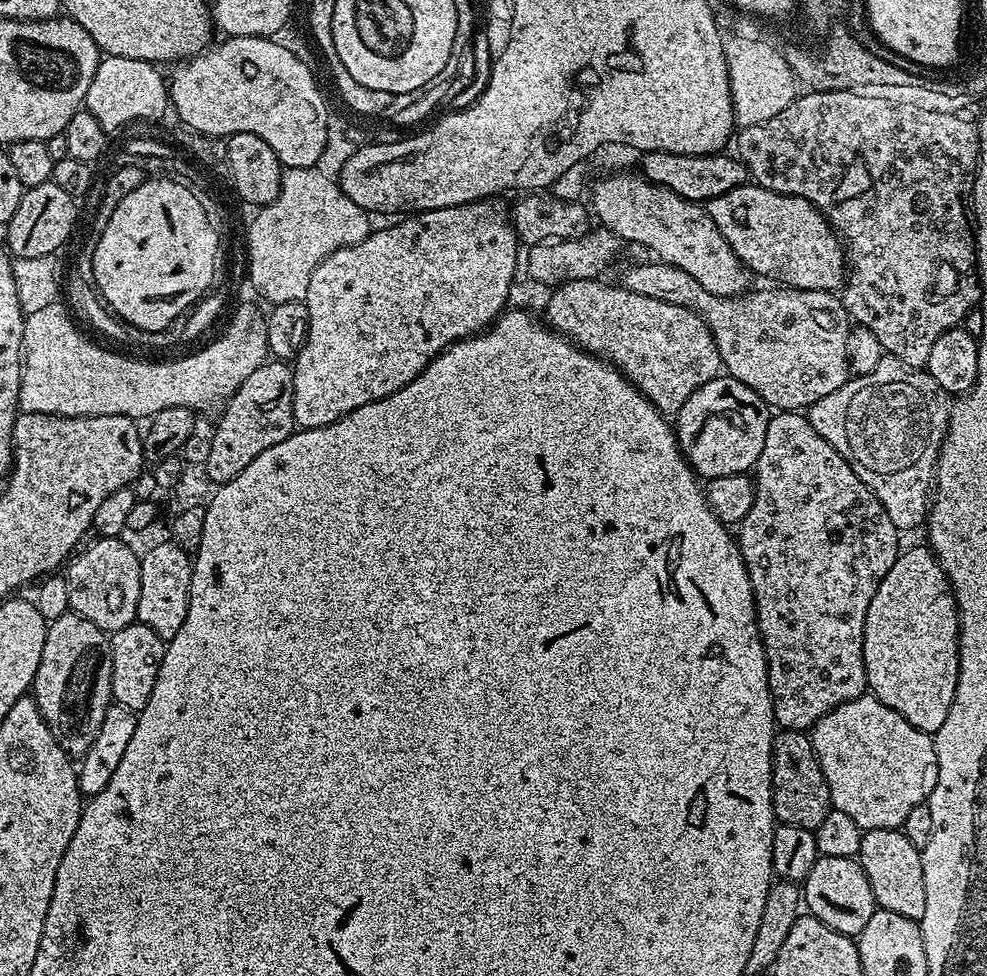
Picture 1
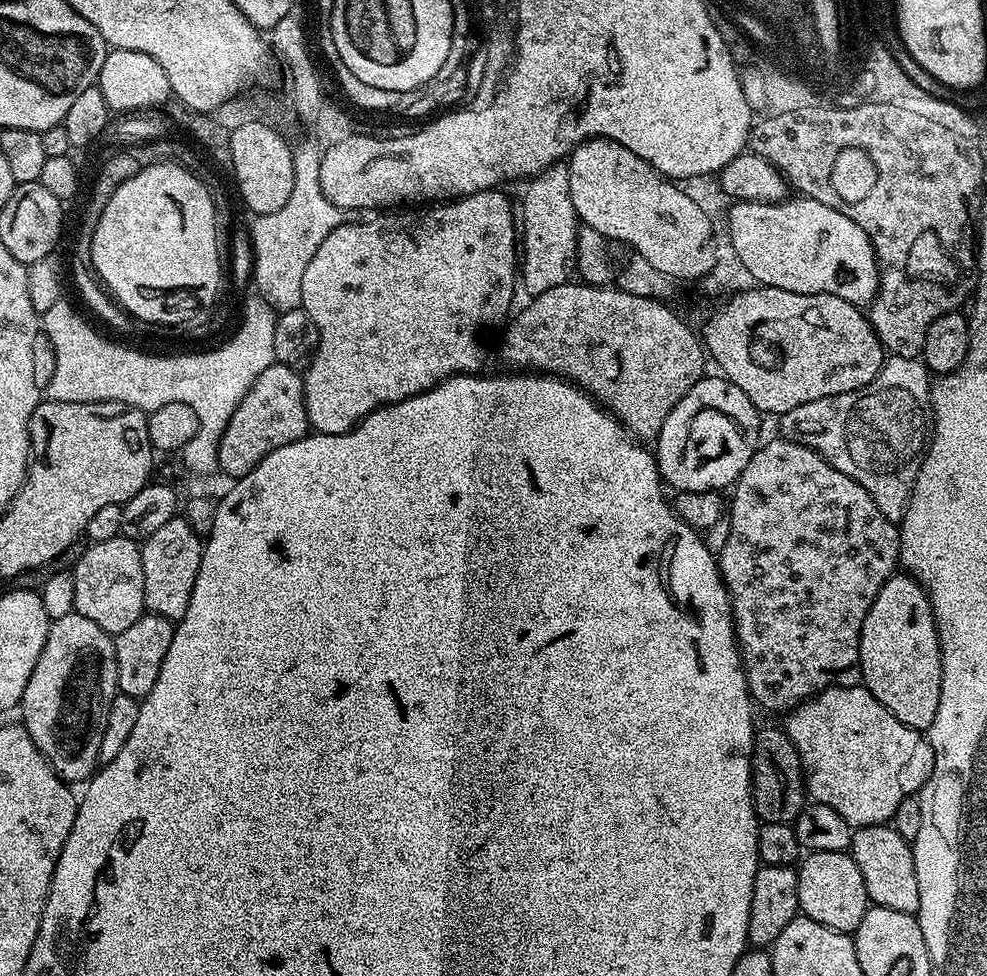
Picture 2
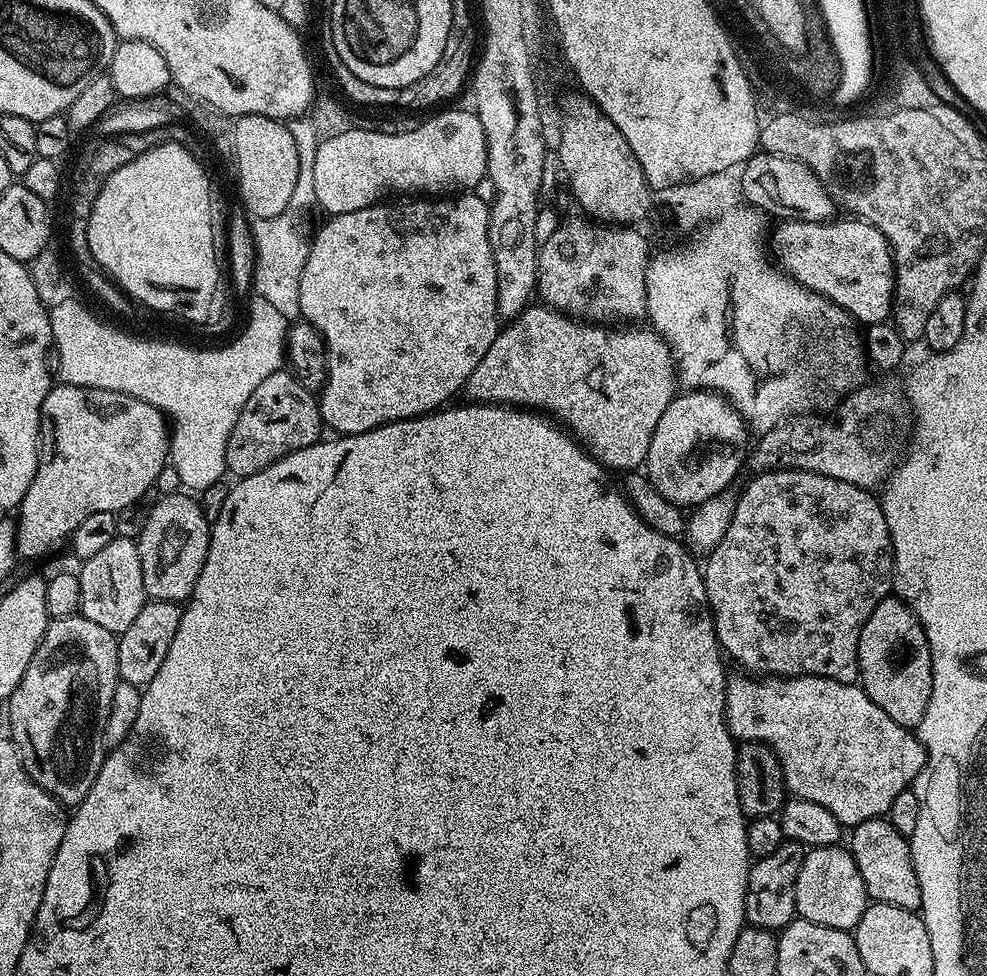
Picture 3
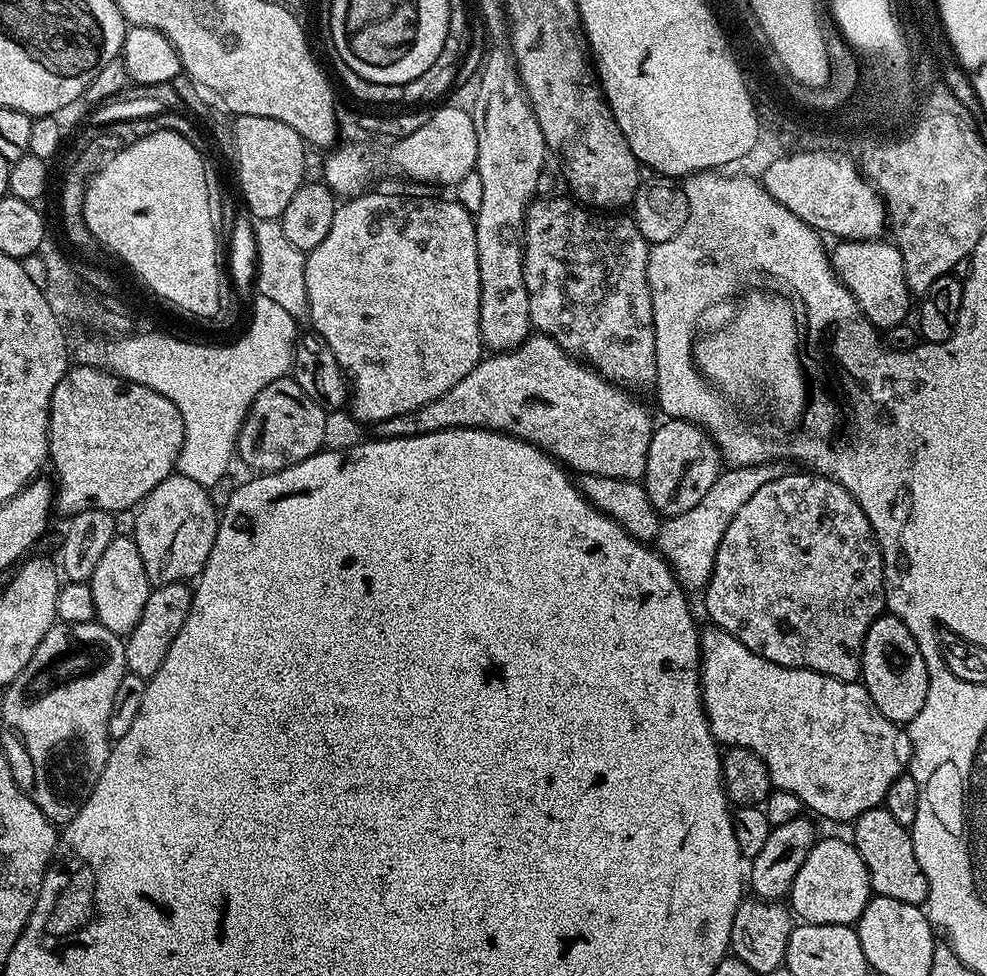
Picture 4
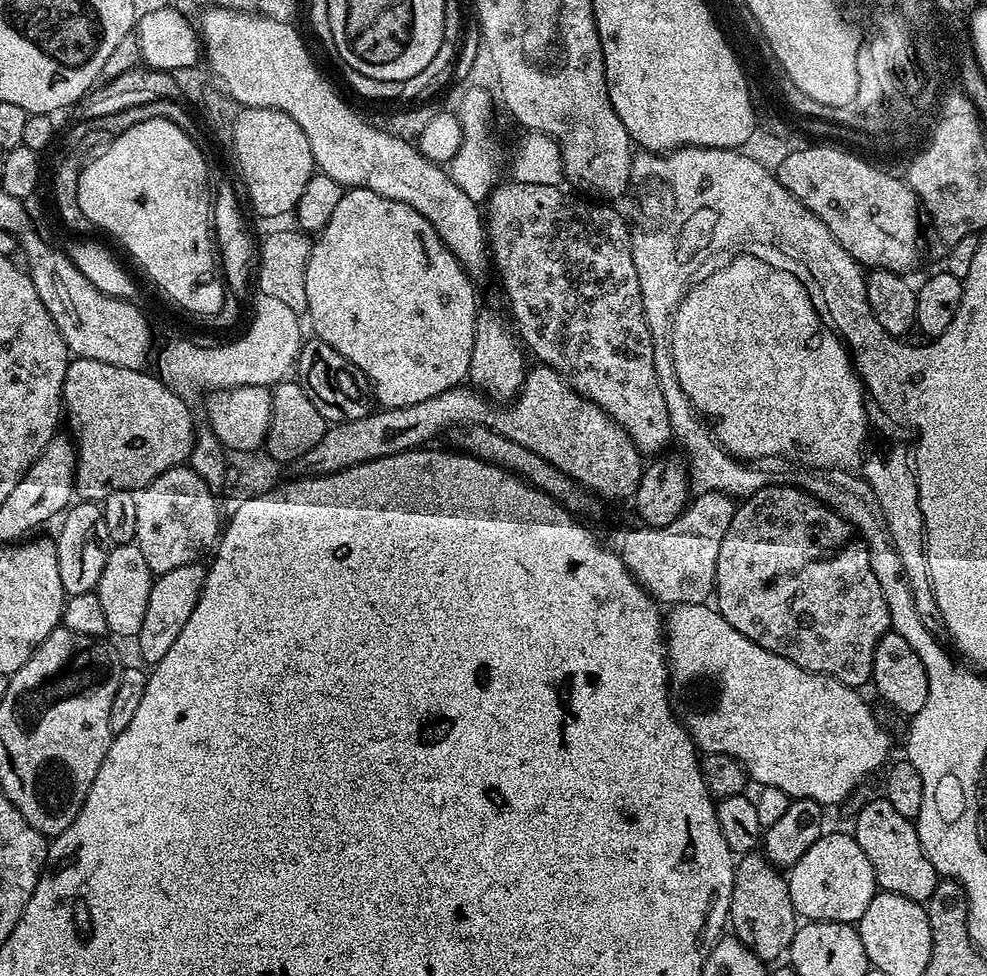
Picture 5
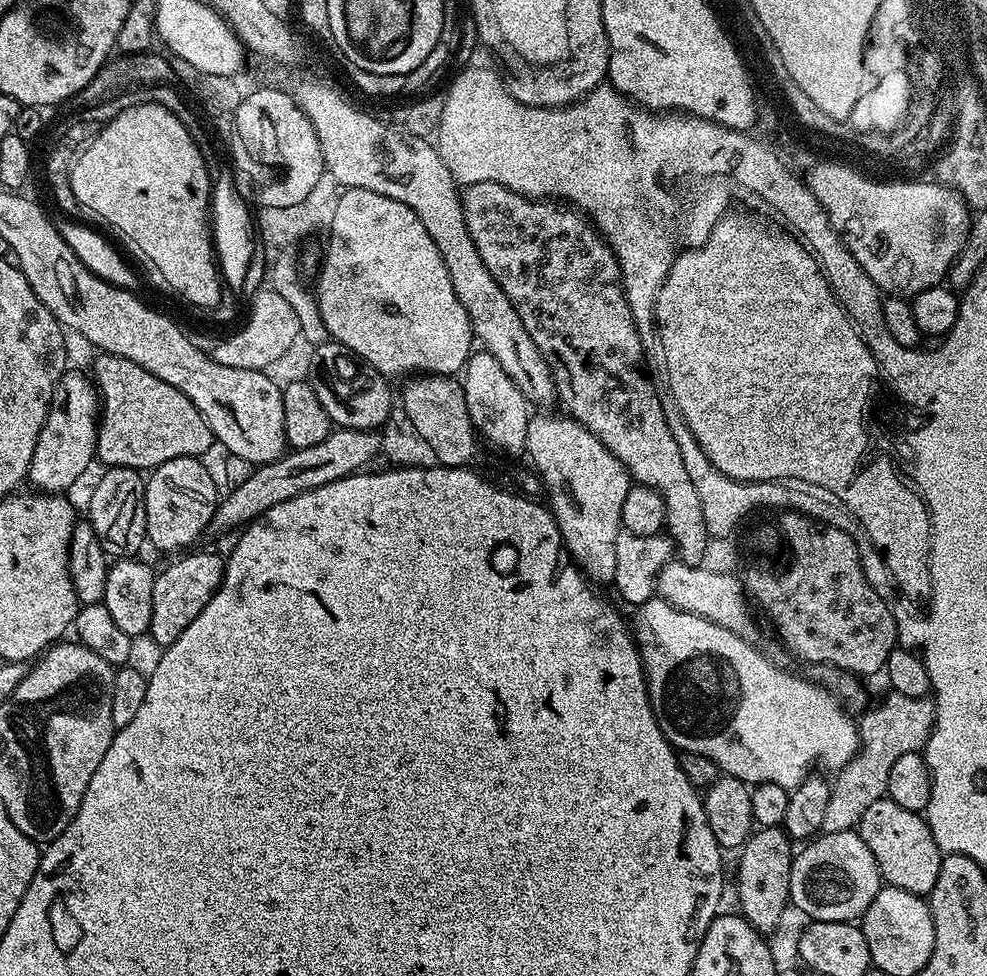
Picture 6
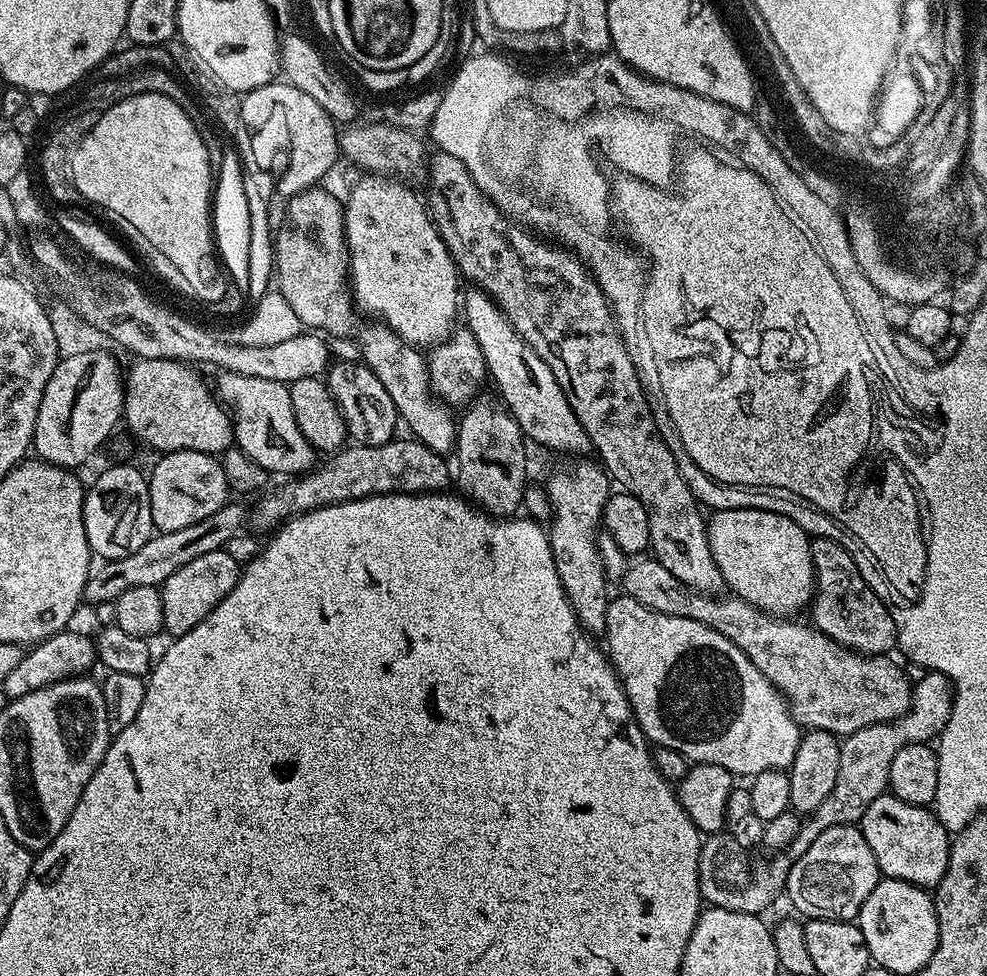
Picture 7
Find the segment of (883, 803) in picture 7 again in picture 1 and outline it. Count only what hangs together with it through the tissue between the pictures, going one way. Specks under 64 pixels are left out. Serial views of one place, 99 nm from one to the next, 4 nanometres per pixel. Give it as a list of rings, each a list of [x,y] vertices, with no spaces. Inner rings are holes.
[[[895,828],[886,830],[867,830],[860,837],[860,855],[858,857],[862,870],[870,882],[870,890],[876,899],[877,909],[885,908],[894,914],[902,914],[902,918],[920,921],[922,914],[926,914],[926,886],[922,882],[921,849],[906,838],[903,831]]]

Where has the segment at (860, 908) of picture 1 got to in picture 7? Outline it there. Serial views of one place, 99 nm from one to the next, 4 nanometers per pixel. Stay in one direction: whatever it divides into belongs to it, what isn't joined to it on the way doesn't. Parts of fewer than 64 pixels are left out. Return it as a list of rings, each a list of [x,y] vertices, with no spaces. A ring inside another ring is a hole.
[[[855,824],[830,826],[830,830],[822,830],[818,838],[814,838],[810,850],[806,854],[795,857],[792,869],[788,871],[786,885],[787,896],[793,902],[795,911],[808,920],[846,920],[855,921],[860,914],[860,908],[870,898],[870,890],[881,880],[880,867],[876,864],[870,846],[866,846],[866,838]]]

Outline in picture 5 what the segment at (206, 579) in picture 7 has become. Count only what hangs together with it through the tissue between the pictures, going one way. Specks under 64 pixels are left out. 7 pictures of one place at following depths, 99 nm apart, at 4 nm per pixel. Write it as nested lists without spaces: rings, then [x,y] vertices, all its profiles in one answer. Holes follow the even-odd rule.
[[[197,562],[178,566],[178,570],[170,570],[166,574],[155,577],[150,590],[150,602],[146,602],[146,615],[142,618],[142,630],[134,638],[134,644],[140,647],[140,656],[148,666],[155,666],[174,646],[174,638],[182,634],[182,626],[194,614],[194,606],[198,606],[198,598],[204,589],[206,568],[203,563]]]

